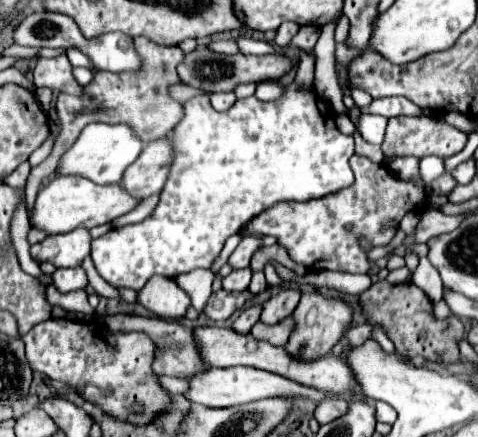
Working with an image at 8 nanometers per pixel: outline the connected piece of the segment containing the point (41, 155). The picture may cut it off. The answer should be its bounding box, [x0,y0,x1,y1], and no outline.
[28,137,52,167]

